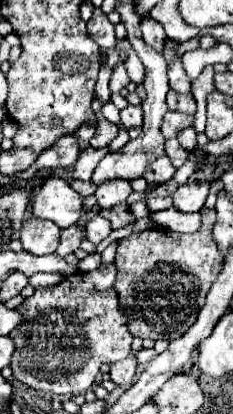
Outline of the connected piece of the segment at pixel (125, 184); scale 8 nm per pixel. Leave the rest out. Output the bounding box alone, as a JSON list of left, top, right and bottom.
[95,181,131,209]

